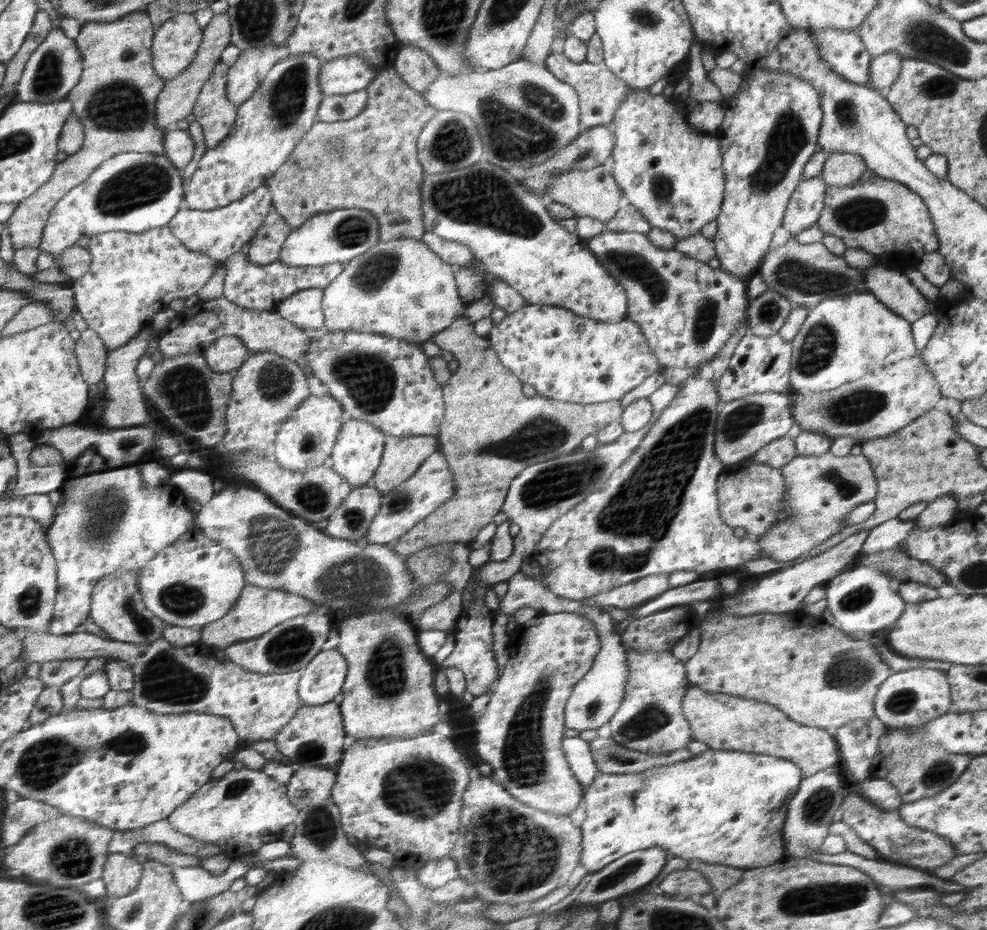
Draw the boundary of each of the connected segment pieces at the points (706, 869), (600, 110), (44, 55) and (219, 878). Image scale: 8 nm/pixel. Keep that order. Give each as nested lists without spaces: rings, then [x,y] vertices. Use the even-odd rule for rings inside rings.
[[[698,858],[690,859],[687,868],[699,870],[711,883],[712,892],[716,896],[738,883],[742,873],[744,873],[743,868],[731,867],[720,863],[709,863]]]
[[[595,34],[587,42],[586,61],[580,63],[572,62],[563,52],[552,52],[550,56],[544,60],[544,66],[556,78],[562,79],[563,82],[570,83],[575,89],[577,96],[580,98],[578,102],[581,112],[582,129],[589,129],[598,125],[610,125],[614,119],[614,113],[618,110],[618,105],[624,104],[628,100],[628,93],[631,93],[630,86],[623,79],[617,78],[611,70],[604,64],[603,60],[603,44],[600,36]]]
[[[56,26],[47,41],[32,55],[19,84],[17,101],[52,103],[64,100],[80,84],[84,75],[84,57],[77,39],[70,38]]]
[[[235,859],[226,874],[218,875],[202,866],[185,866],[175,868],[176,882],[182,889],[187,903],[203,901],[220,893],[229,892],[234,880],[248,874],[252,867],[245,861]]]

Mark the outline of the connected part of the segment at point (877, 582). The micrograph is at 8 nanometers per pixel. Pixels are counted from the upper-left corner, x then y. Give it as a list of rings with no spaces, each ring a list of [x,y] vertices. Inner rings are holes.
[[[851,568],[826,584],[826,607],[834,616],[836,625],[844,632],[876,632],[903,616],[902,598],[890,590],[890,577],[880,568]]]

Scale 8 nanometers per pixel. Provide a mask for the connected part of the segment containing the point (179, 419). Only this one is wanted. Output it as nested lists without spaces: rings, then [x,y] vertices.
[[[192,353],[176,357],[165,357],[155,365],[149,379],[144,384],[145,396],[156,412],[172,423],[180,431],[182,438],[196,438],[204,447],[215,447],[229,432],[228,408],[234,394],[235,373],[215,371],[205,355]]]

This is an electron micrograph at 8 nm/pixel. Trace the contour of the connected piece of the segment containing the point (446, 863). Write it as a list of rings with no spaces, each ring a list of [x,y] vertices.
[[[451,854],[432,859],[418,870],[418,883],[430,893],[457,878],[457,864]]]

